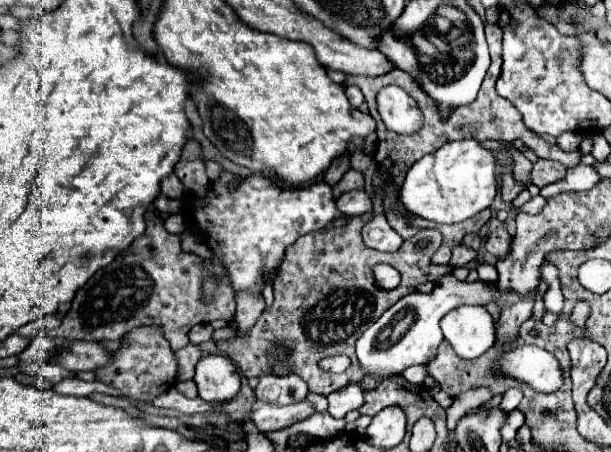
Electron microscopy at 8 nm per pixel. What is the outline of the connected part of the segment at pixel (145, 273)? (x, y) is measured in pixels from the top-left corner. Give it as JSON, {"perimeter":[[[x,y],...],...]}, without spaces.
{"perimeter":[[[150,219],[146,231],[132,241],[132,245],[122,251],[114,263],[110,263],[108,267],[100,269],[98,273],[92,275],[90,281],[86,281],[86,285],[82,289],[78,289],[70,311],[66,313],[66,317],[62,319],[62,325],[42,333],[40,337],[32,339],[32,343],[28,345],[28,349],[24,349],[20,353],[20,369],[28,375],[36,375],[42,363],[48,363],[48,353],[54,353],[56,349],[60,349],[60,345],[64,341],[70,339],[82,339],[82,341],[100,341],[100,339],[120,339],[124,333],[128,333],[134,327],[142,327],[142,325],[162,325],[164,329],[164,337],[168,337],[168,341],[172,343],[172,349],[178,351],[182,347],[188,345],[188,331],[194,325],[200,323],[212,323],[216,319],[222,319],[226,323],[234,321],[234,311],[236,311],[236,301],[234,295],[230,293],[230,285],[222,285],[222,293],[218,293],[218,297],[214,297],[214,305],[202,305],[198,301],[200,297],[200,283],[202,283],[202,269],[198,269],[198,261],[202,261],[196,255],[184,253],[180,247],[180,237],[168,233],[160,221]]]}

